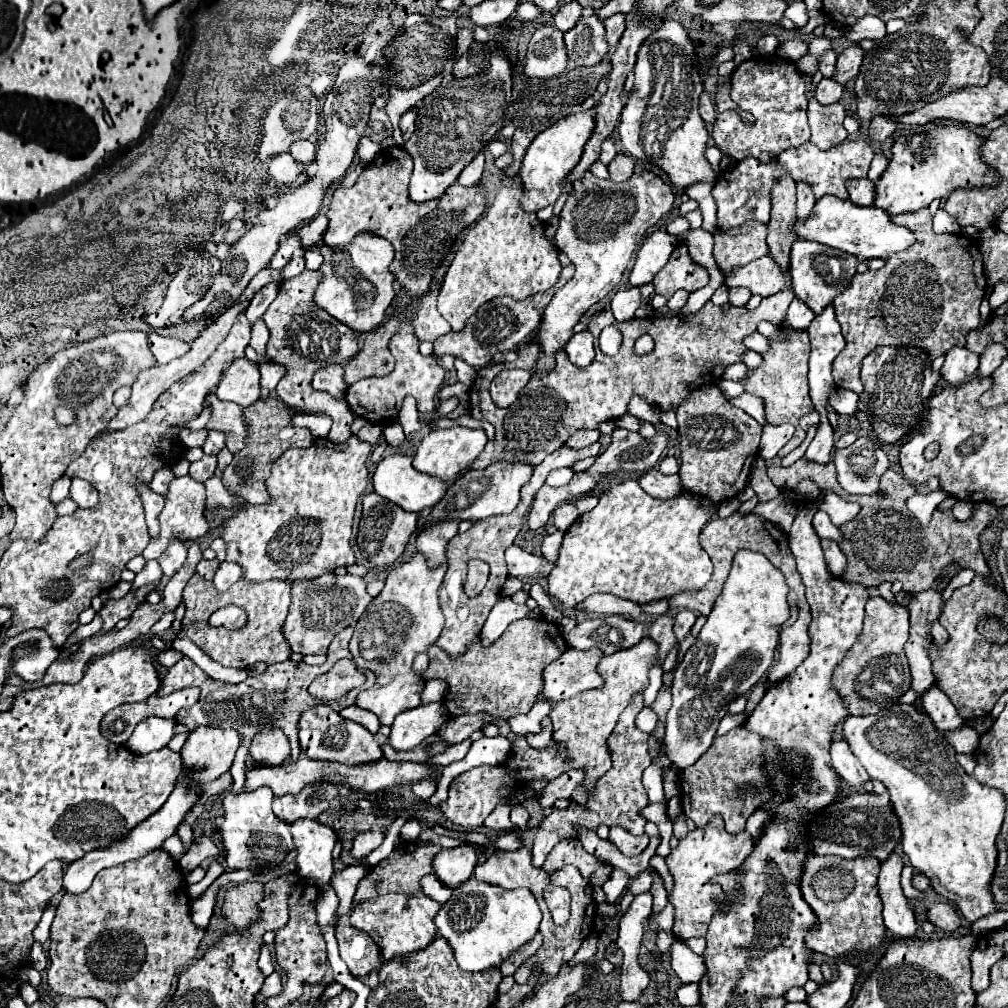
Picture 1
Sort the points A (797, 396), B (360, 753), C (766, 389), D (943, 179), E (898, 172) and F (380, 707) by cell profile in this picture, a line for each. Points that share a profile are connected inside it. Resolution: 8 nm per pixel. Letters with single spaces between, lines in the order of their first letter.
A C
B
D E
F

